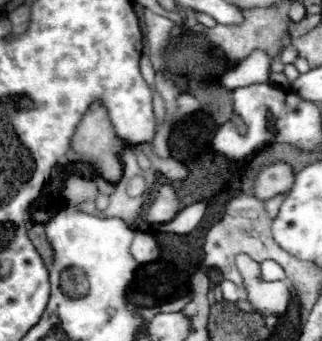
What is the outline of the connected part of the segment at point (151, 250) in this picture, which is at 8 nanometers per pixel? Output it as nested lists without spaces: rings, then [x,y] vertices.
[[[136,231],[136,237],[134,237],[134,243],[132,243],[130,251],[132,251],[134,259],[142,265],[160,257],[160,249],[158,249],[156,239],[146,231]]]

